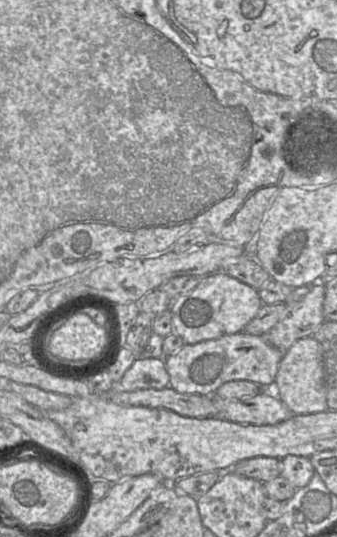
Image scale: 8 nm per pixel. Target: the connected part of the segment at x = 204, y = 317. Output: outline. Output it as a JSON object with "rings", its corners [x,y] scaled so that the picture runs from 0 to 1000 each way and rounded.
{"rings":[[[638,507],[599,516],[596,525],[564,546],[513,557],[504,572],[513,592],[510,622],[534,626],[549,641],[582,641],[709,620],[760,588],[777,568],[763,538],[671,507]]]}

